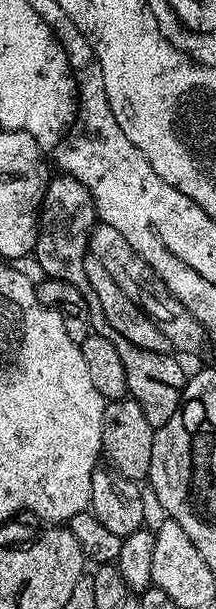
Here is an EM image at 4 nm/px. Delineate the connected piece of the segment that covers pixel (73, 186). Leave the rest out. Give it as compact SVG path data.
M52 176L48 180L47 189L43 193L33 255L37 259L37 263L41 263L46 276L61 279L65 283L77 287L77 291L81 291L91 316L91 328L105 339L109 339L109 343L113 343L113 347L117 347L121 367L125 369L127 393L137 403L141 403L141 411L145 411L145 419L149 419L149 423L156 427L169 423L169 419L173 419L173 415L183 404L183 389L187 385L188 370L185 371L179 366L180 358L178 356L145 351L141 347L129 343L129 339L125 339L125 335L117 335L117 331L113 331L113 327L109 327L109 323L101 311L101 303L97 303L97 295L93 295L93 287L89 287L89 279L85 275L83 266L83 259L89 253L91 233L97 224L95 200L92 199L85 186L74 177L58 176Z

